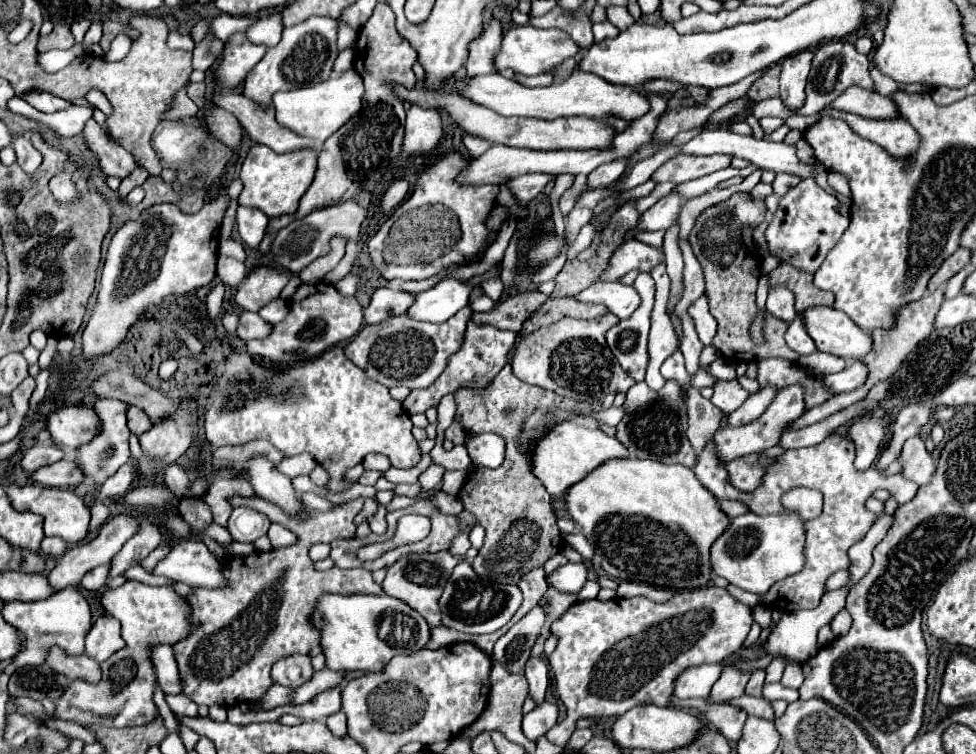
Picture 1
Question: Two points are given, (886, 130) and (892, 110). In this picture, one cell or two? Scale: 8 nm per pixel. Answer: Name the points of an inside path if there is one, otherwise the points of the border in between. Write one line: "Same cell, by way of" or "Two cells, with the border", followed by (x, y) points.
Two cells, with the border (832, 109), (875, 120), (892, 120), (901, 116)

